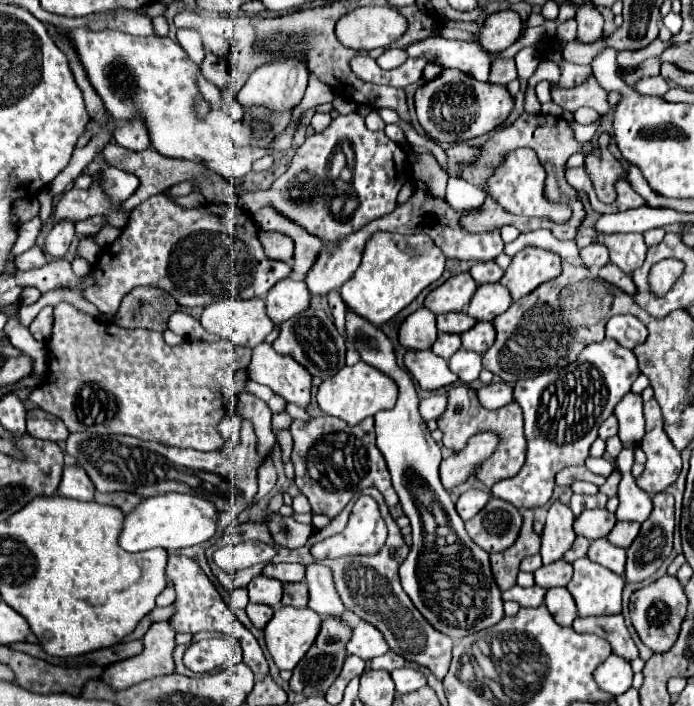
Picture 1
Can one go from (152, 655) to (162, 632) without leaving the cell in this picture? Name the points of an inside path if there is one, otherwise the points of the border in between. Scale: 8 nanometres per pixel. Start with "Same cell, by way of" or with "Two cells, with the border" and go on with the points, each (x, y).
Same cell, by way of (156, 644)

